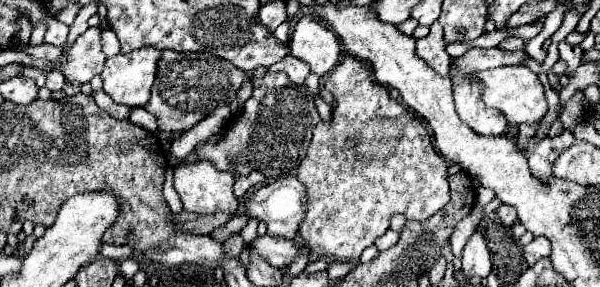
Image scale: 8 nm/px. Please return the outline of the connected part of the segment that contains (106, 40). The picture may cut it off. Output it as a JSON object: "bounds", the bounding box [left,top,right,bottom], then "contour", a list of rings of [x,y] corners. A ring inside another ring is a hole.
{"bounds":[103,29,121,57],"contour":[[[111,29],[103,31],[103,53],[107,57],[115,57],[115,55],[119,55],[119,51],[121,51],[121,45],[119,45],[117,35]]]}

